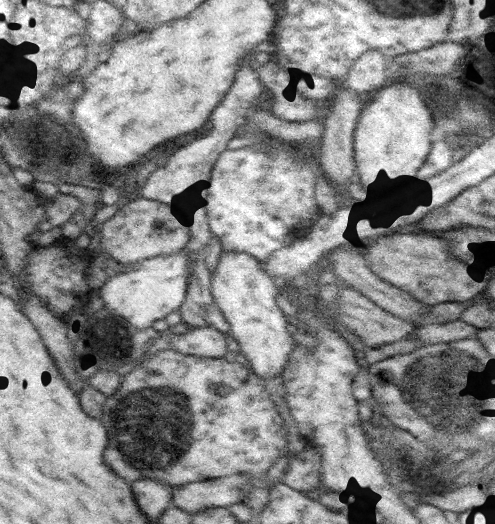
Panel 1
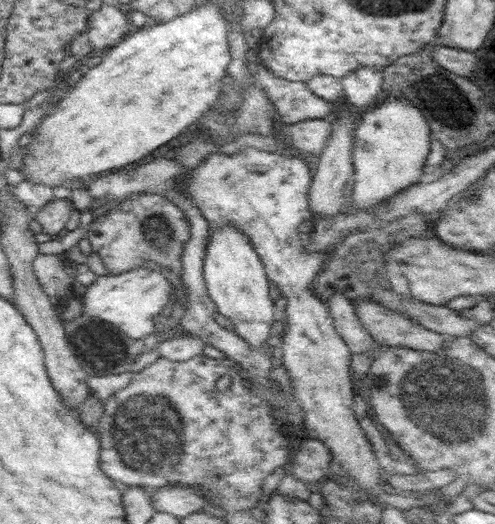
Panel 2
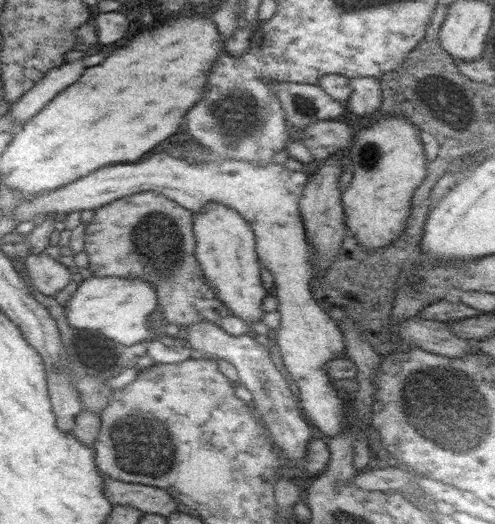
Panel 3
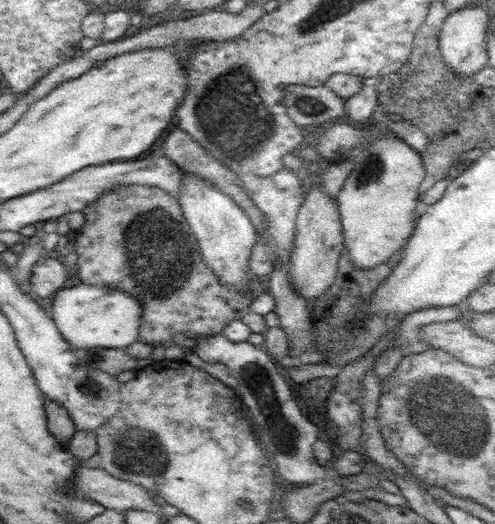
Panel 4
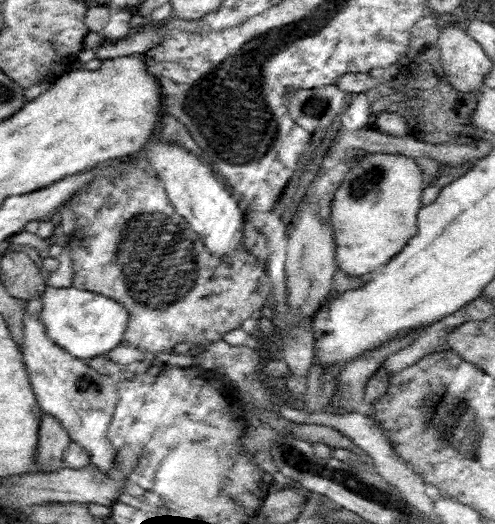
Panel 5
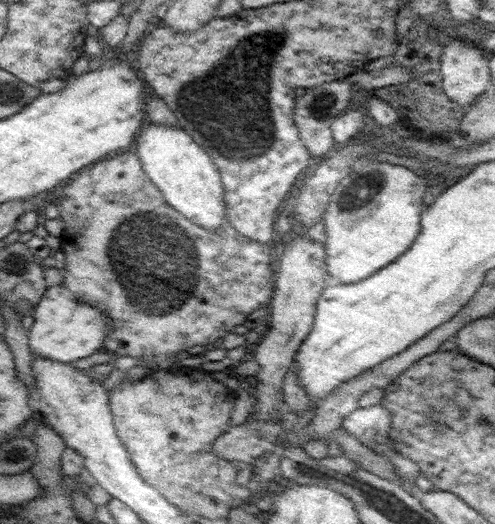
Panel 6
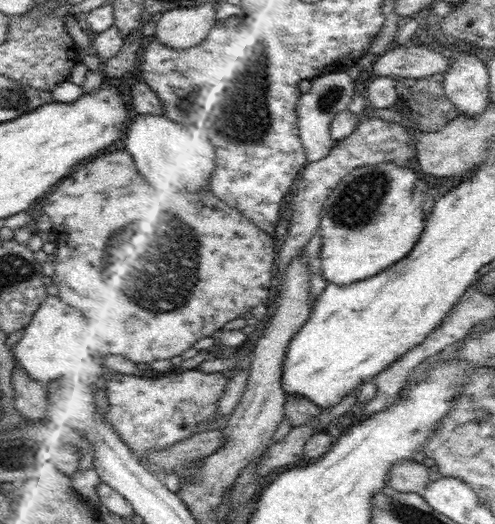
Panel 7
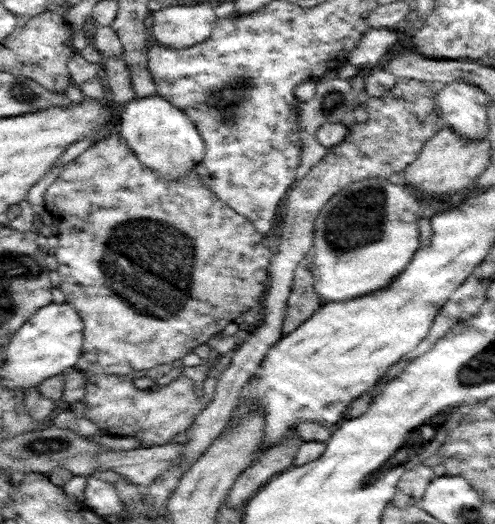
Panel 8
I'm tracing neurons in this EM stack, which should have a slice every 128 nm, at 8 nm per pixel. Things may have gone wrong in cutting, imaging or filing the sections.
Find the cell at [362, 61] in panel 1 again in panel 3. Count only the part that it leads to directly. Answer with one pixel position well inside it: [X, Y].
[366, 96]

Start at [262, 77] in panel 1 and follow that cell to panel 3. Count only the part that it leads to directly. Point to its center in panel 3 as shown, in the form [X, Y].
[305, 105]

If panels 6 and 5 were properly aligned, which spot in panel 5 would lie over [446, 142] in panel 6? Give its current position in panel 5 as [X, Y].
[446, 142]

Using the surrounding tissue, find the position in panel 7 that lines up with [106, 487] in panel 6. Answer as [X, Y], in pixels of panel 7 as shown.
[109, 481]

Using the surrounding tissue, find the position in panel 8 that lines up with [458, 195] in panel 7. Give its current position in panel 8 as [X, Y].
[455, 201]

